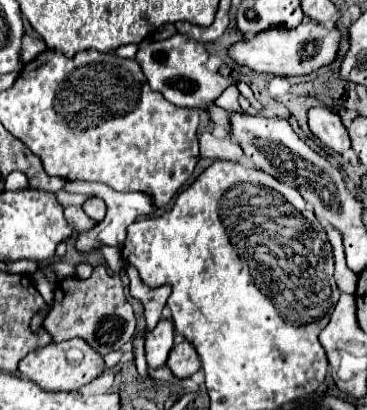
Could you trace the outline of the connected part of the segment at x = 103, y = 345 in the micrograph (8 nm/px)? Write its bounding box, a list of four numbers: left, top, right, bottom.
[45,266,135,356]

